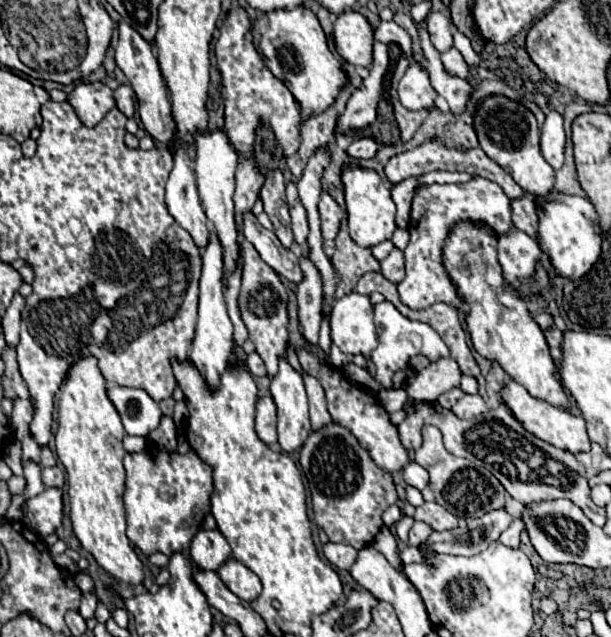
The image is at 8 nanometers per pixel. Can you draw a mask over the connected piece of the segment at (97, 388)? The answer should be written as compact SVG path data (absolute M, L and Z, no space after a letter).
M79 360L71 366L67 382L63 384L59 398L59 428L55 432L57 456L67 470L73 534L107 574L119 582L135 586L143 582L145 570L131 540L125 534L123 436L125 430L121 418L107 398L105 378L97 368L97 360Z

